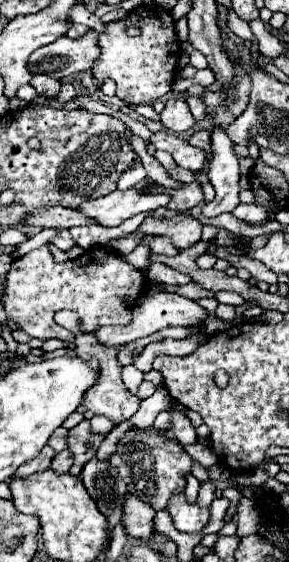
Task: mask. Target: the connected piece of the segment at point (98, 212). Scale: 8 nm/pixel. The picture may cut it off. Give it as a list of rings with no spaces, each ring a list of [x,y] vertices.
[[[132,187],[126,191],[116,189],[114,193],[98,199],[84,201],[78,211],[84,213],[86,217],[94,219],[96,225],[102,227],[116,227],[122,221],[144,213],[144,211],[154,211],[158,207],[164,207],[168,203],[166,195],[150,195],[142,193],[142,189]]]

